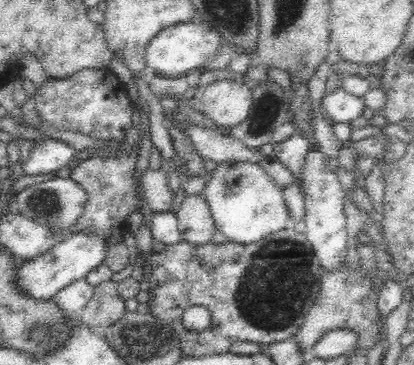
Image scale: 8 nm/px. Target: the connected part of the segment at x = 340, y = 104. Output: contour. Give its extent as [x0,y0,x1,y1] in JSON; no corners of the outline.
[320,87,366,123]

